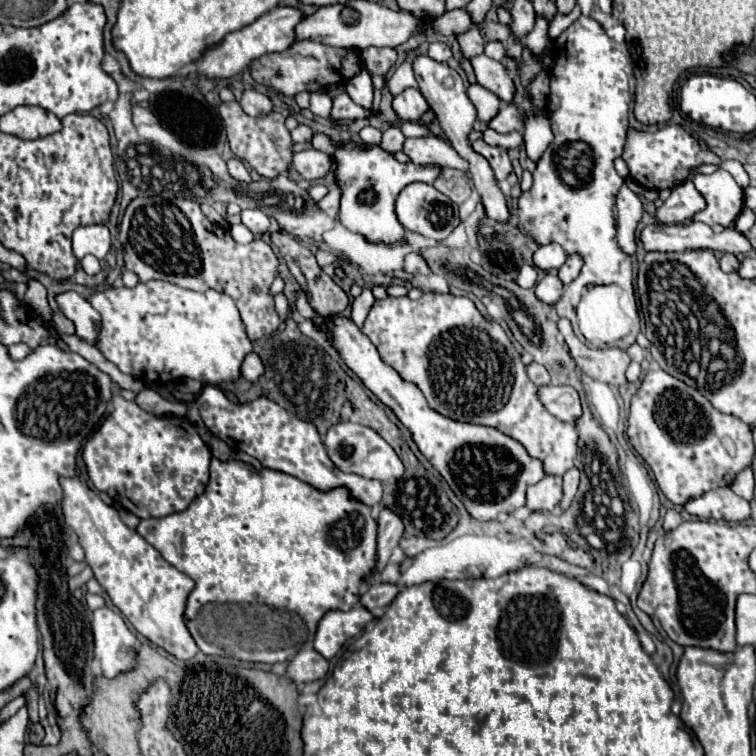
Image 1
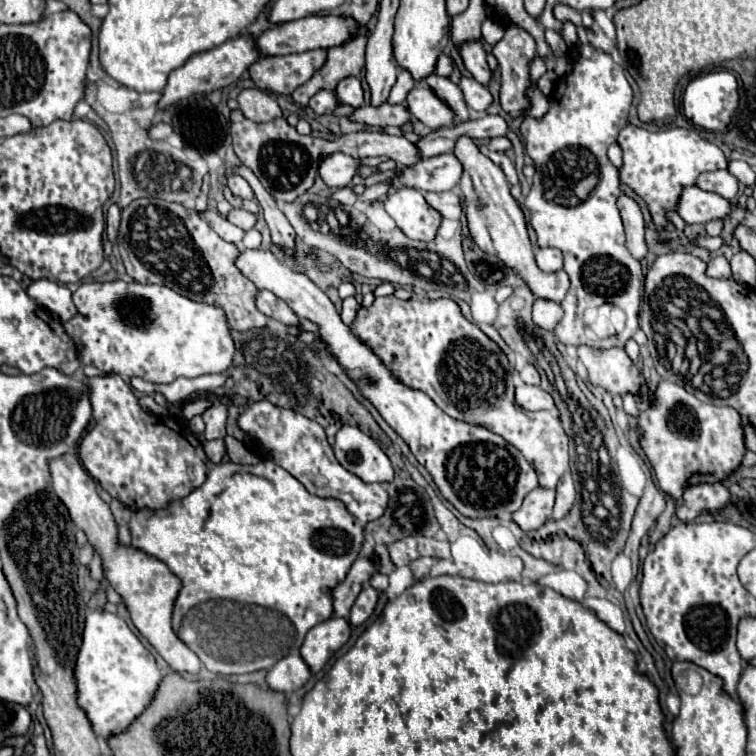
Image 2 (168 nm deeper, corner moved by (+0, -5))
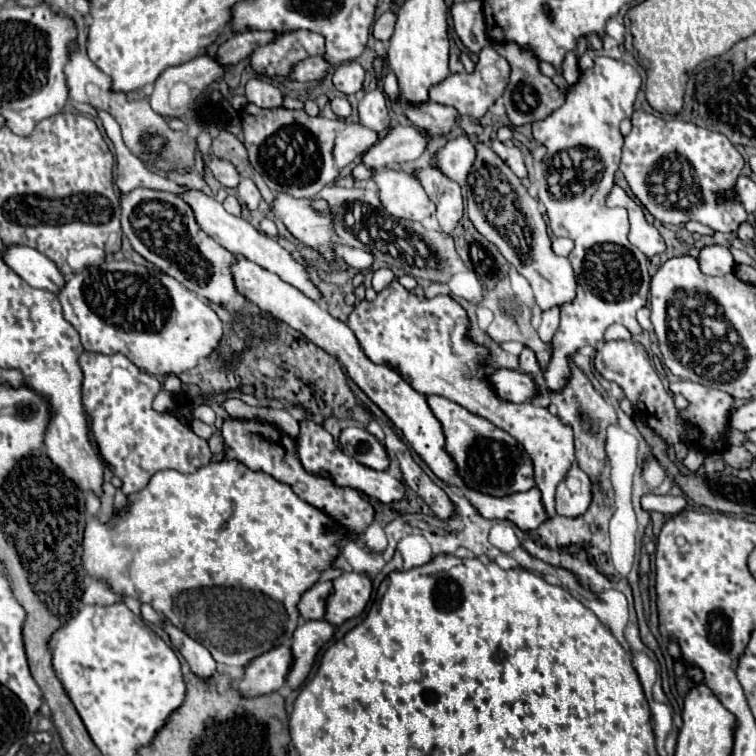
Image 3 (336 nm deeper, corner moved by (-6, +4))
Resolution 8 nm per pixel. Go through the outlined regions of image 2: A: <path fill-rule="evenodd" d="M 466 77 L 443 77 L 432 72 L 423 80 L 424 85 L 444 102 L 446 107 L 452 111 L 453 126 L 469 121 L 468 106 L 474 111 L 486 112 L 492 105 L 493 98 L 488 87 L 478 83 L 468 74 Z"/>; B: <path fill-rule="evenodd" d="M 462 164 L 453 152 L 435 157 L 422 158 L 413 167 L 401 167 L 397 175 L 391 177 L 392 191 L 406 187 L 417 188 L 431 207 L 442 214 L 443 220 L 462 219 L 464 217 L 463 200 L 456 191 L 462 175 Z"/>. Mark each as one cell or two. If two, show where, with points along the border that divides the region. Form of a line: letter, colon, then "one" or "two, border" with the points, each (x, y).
A: two, border (458, 79), (459, 88), (467, 106)
B: two, border (455, 190), (439, 191), (423, 192)

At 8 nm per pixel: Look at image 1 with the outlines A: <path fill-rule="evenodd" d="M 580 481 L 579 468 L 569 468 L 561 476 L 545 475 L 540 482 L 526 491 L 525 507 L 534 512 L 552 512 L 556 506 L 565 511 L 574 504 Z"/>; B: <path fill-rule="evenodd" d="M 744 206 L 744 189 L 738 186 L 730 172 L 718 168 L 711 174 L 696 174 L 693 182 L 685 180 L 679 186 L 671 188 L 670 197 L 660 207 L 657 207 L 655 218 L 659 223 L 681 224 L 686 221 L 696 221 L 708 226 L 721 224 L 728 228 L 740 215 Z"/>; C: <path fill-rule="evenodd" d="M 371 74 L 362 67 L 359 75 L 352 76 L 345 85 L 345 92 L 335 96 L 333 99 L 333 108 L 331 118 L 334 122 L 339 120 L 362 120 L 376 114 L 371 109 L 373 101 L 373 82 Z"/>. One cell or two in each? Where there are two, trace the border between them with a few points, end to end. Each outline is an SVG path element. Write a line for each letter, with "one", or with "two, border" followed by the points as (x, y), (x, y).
A: two, border (561, 477), (562, 495), (559, 501), (560, 504)
B: two, border (693, 182), (695, 189), (704, 198), (704, 206), (691, 220)
C: two, border (345, 90), (354, 101), (370, 109)

